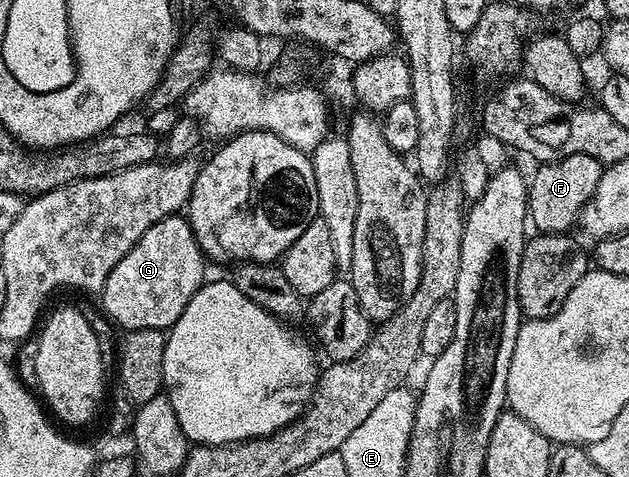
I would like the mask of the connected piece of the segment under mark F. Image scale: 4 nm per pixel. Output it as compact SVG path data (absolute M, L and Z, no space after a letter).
M570 154L561 160L544 162L533 176L530 176L530 187L528 190L528 216L530 224L536 227L537 233L559 232L568 234L577 227L580 219L580 211L584 209L584 203L598 190L598 182L602 178L605 165L598 162L598 158L590 158L590 154Z

